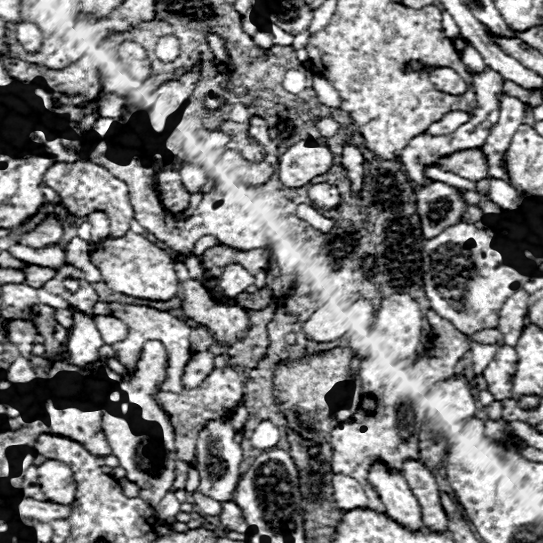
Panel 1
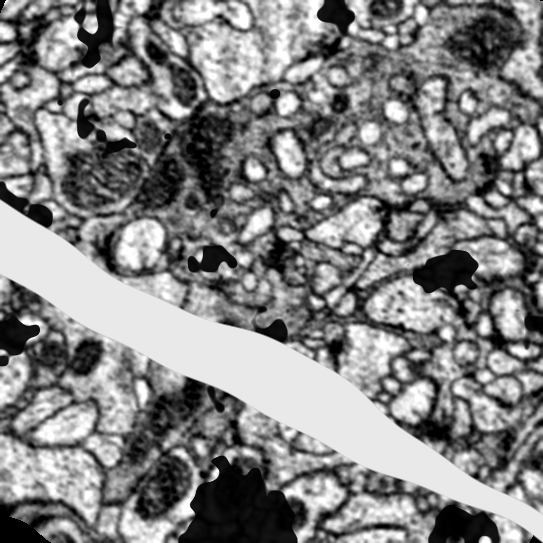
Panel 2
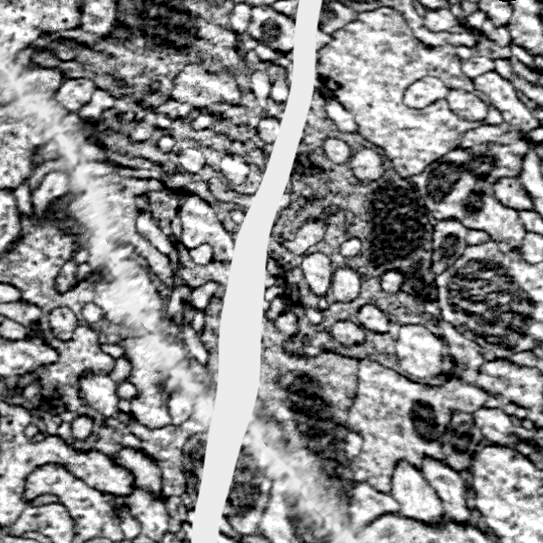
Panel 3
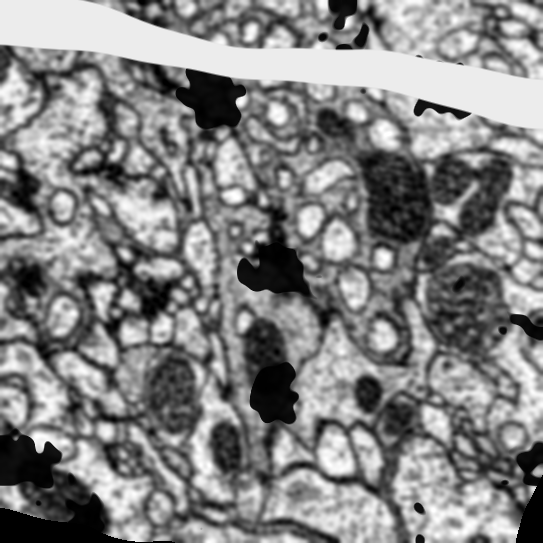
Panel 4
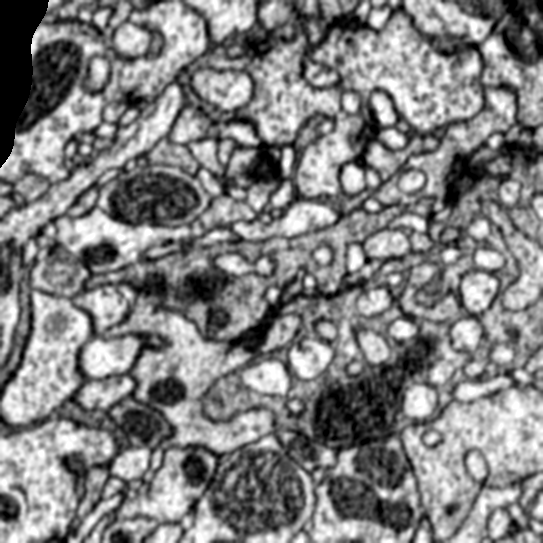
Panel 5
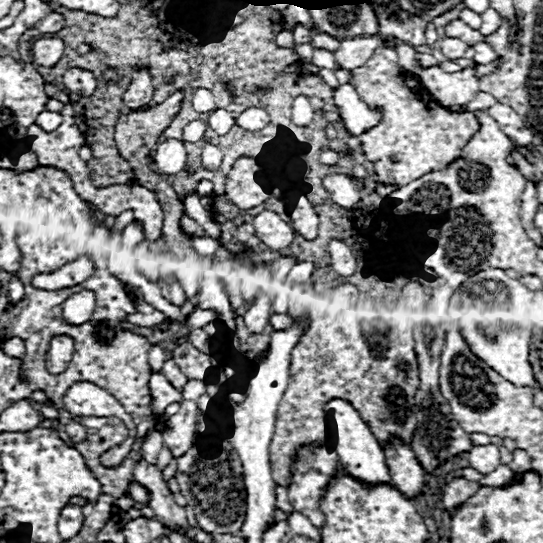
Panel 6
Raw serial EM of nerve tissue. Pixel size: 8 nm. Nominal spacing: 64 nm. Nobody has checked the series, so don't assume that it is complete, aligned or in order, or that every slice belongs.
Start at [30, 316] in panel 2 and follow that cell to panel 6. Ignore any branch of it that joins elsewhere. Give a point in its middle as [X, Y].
[486, 459]

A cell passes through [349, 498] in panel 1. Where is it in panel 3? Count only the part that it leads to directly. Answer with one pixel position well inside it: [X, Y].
[366, 504]

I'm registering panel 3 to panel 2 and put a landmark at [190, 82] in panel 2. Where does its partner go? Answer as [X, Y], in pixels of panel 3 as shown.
[438, 172]

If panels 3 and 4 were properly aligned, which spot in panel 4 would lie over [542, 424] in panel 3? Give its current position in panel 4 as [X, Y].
[478, 428]

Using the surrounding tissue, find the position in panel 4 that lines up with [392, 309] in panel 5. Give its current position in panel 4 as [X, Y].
[293, 153]

